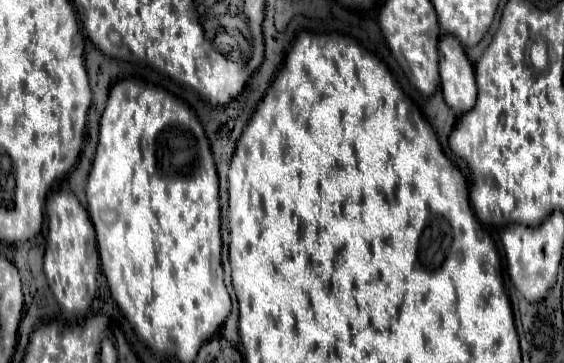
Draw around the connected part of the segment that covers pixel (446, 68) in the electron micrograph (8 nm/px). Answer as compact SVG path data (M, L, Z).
M446 36L438 44L440 84L444 102L458 114L468 112L476 104L476 78L456 36Z

